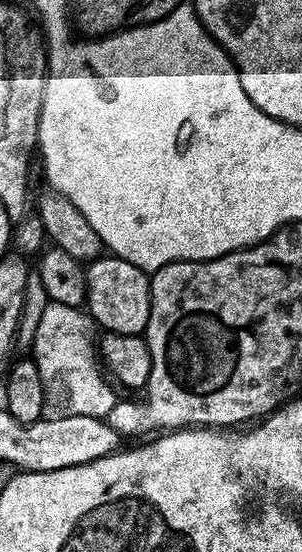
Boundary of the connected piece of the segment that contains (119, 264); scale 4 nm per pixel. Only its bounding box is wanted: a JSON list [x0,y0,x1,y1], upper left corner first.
[86,255,152,335]

